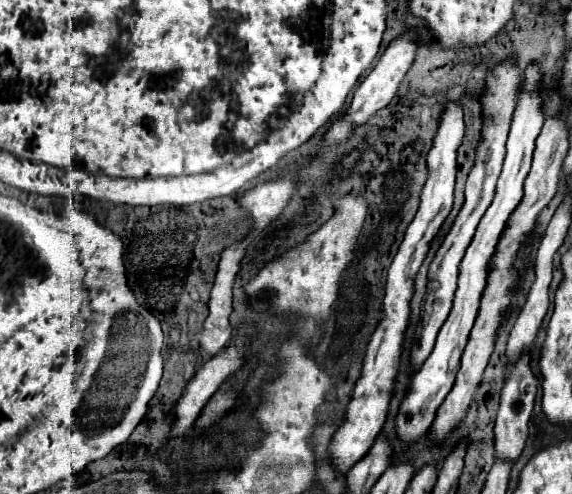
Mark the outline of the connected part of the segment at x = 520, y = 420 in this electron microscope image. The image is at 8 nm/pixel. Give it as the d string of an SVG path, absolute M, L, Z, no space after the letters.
M529 355L517 361L517 367L507 375L505 387L501 391L501 407L495 421L495 459L509 459L509 463L517 463L525 441L529 437L529 417L533 413L533 403L537 395L537 377L531 373Z

